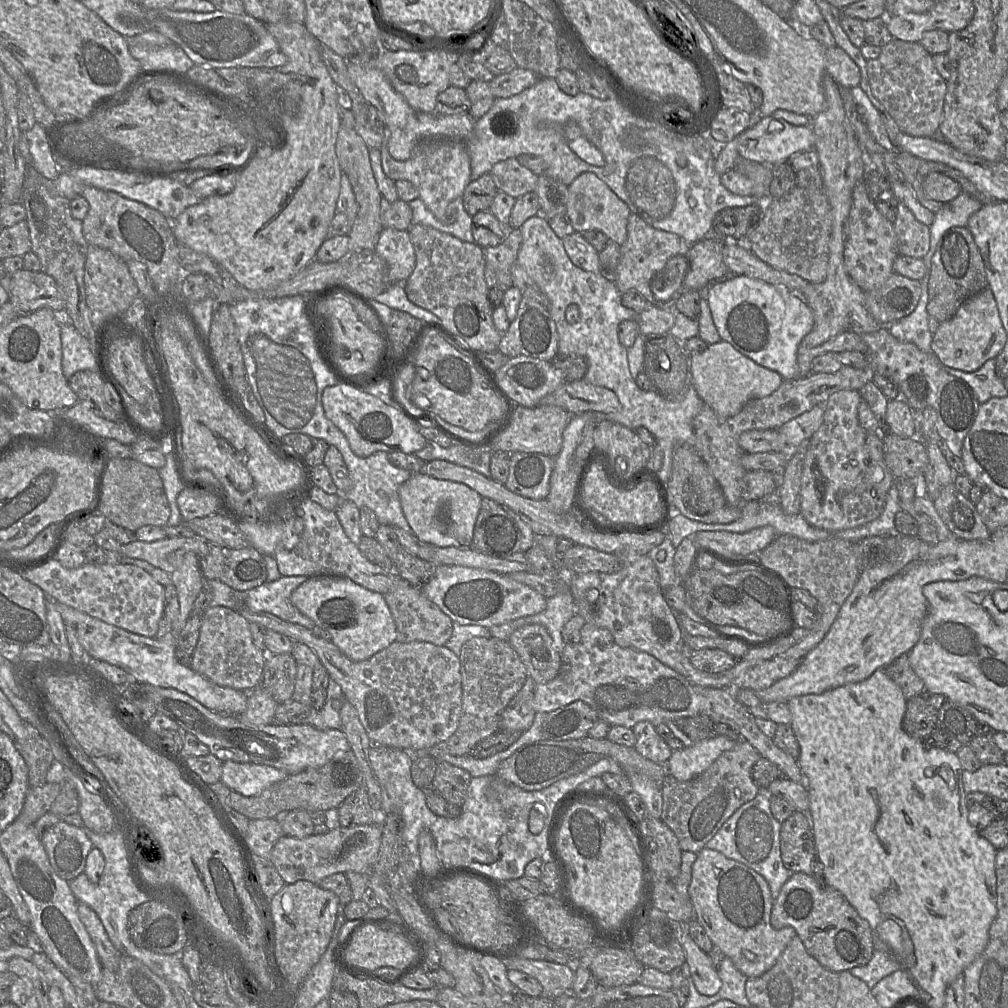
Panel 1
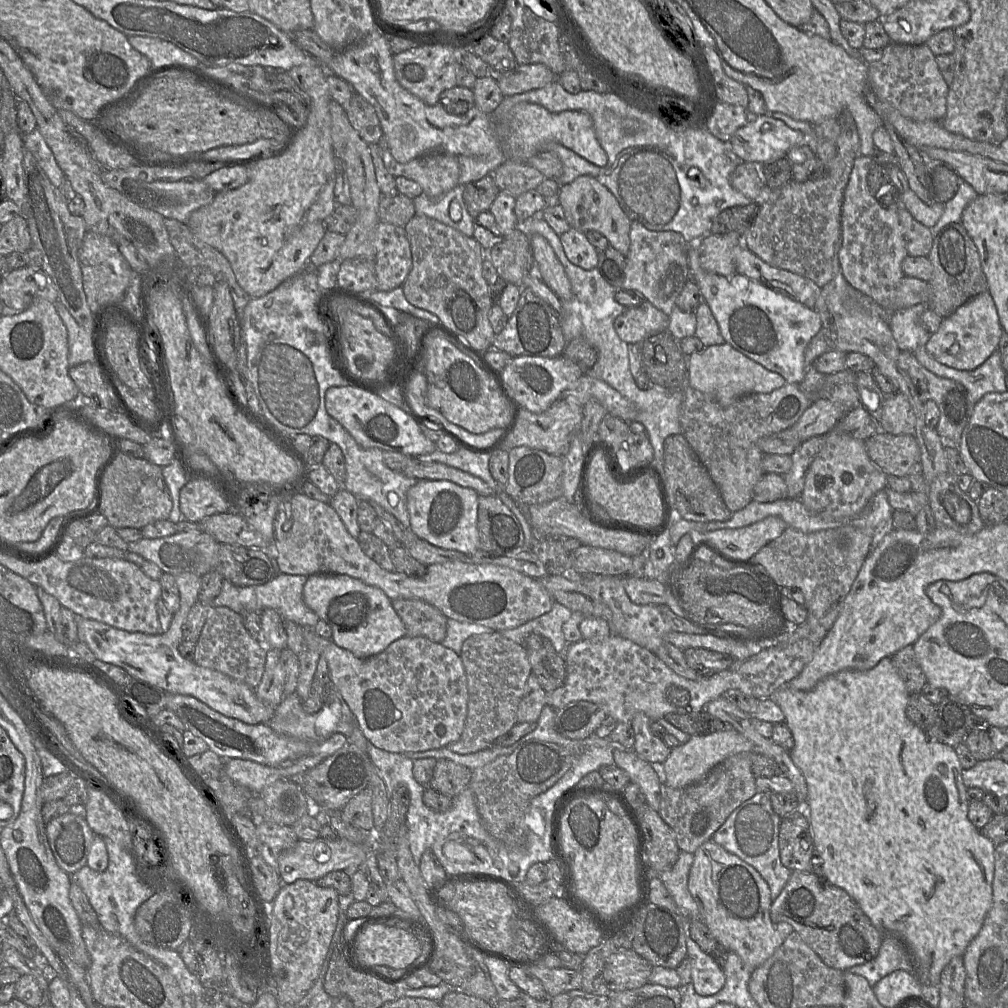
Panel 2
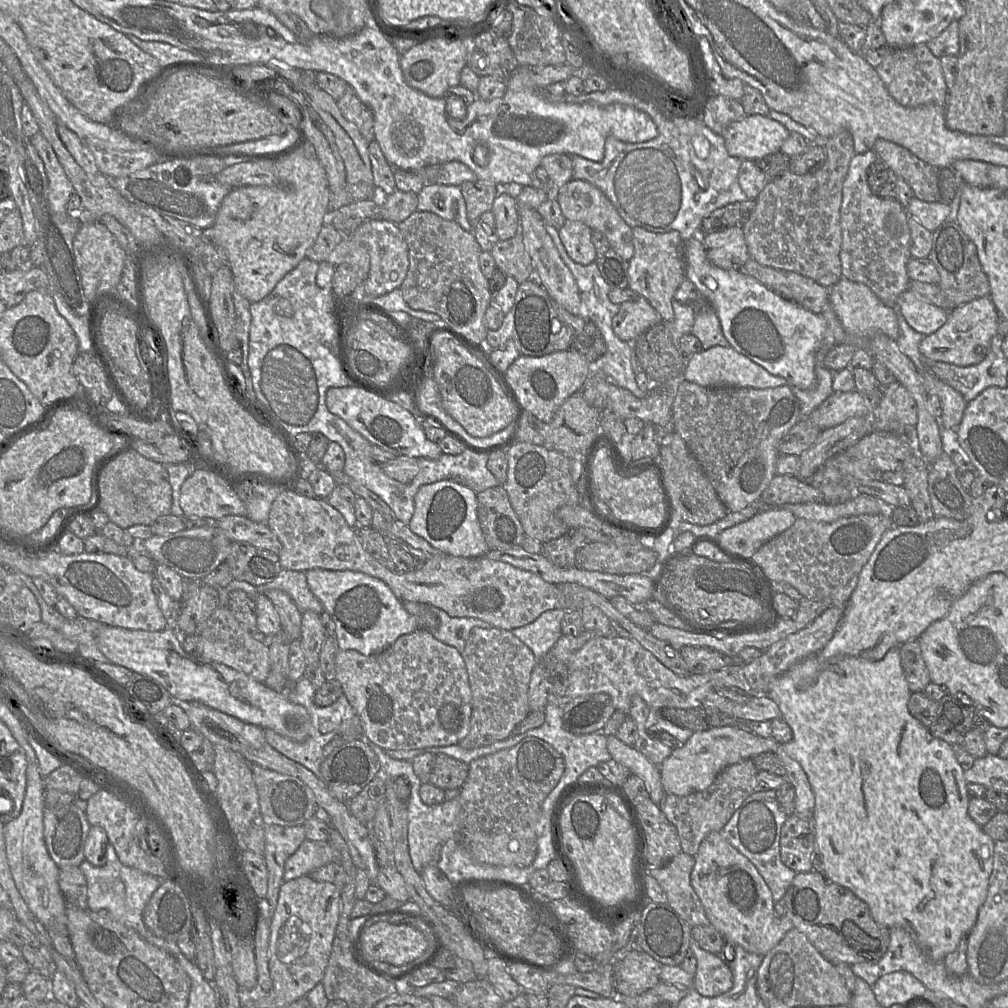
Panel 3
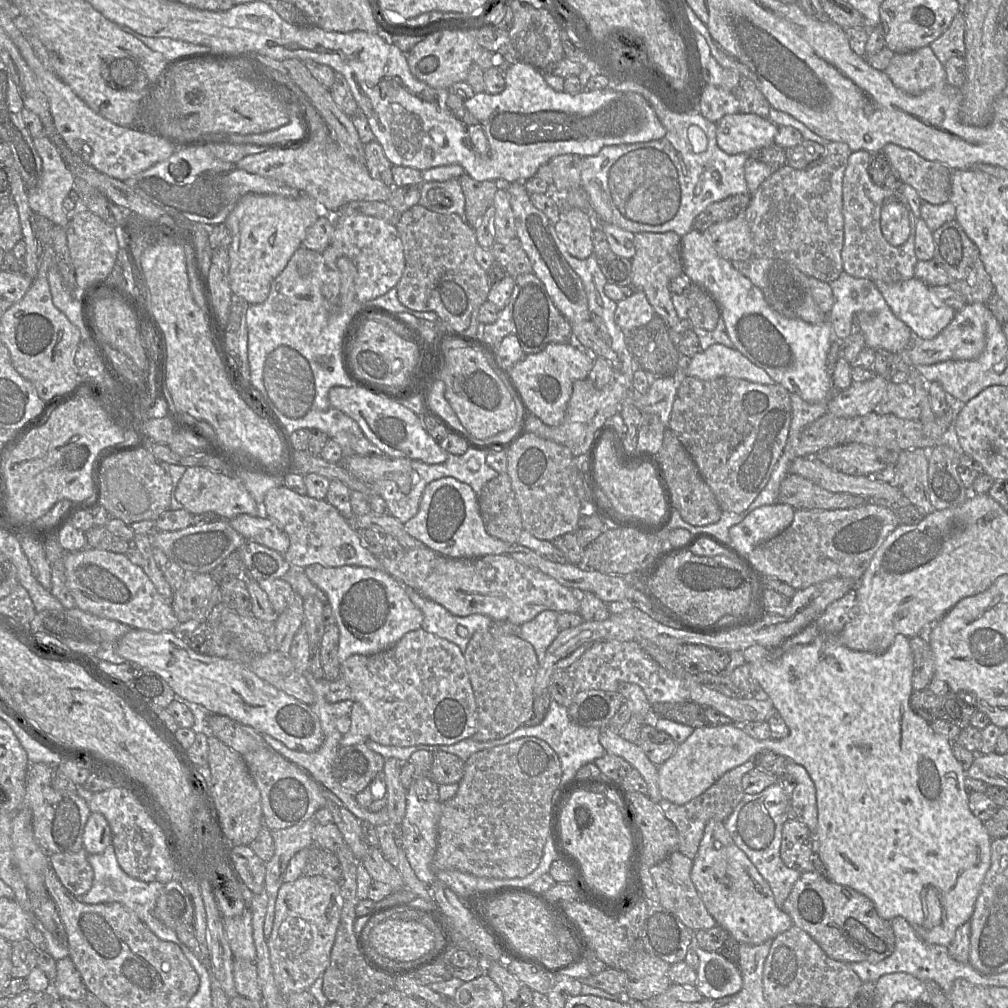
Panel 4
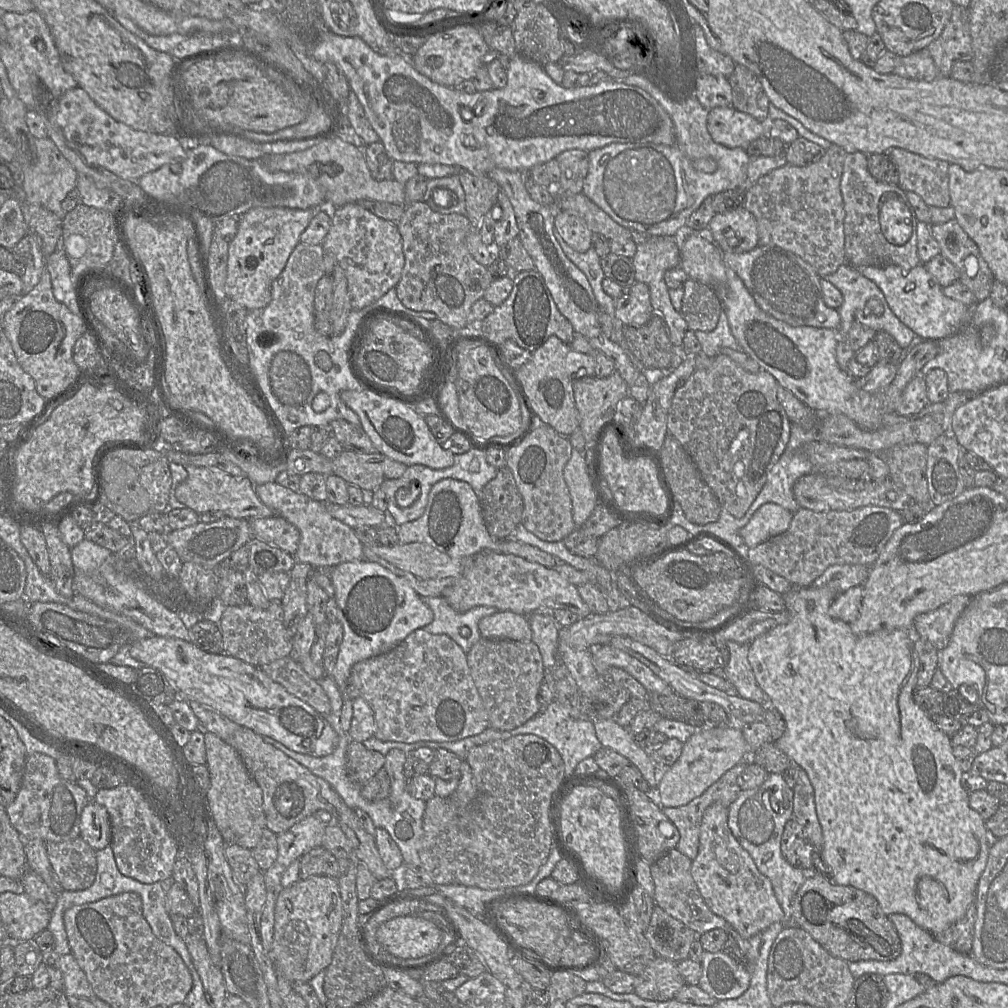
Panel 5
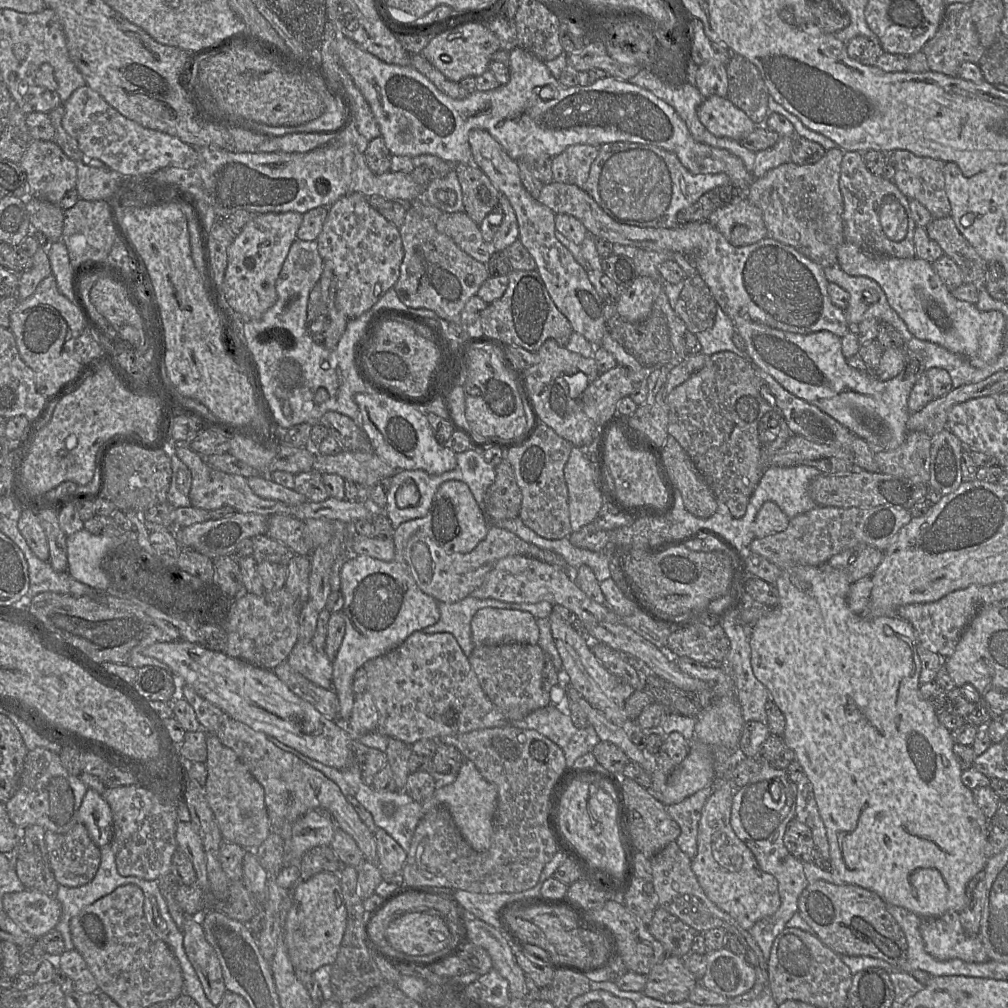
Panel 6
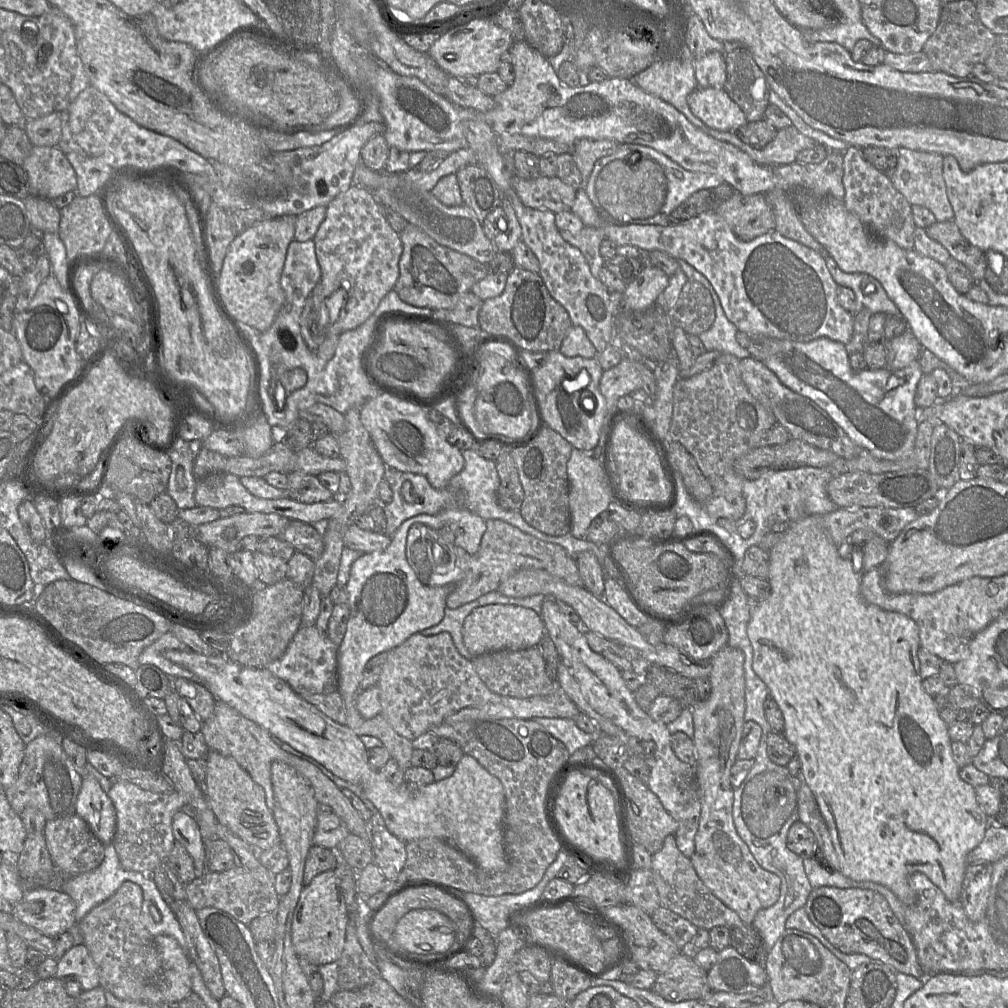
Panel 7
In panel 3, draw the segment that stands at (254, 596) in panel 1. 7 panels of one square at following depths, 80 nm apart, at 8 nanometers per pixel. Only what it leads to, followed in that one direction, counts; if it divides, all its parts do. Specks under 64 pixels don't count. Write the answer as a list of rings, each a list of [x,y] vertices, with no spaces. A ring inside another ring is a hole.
[[[283,569],[274,580],[256,587],[258,594],[265,594],[266,591],[272,589],[284,591],[291,597],[301,613],[313,611],[320,615],[324,611],[321,602],[308,586],[305,571]]]

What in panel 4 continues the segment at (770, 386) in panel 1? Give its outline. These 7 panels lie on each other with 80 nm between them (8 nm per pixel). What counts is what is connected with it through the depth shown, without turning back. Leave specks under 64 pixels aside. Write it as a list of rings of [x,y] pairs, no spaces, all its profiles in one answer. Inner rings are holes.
[[[714,344],[689,359],[687,376],[705,381],[731,377],[764,385],[775,383],[765,370],[737,349],[722,344]]]

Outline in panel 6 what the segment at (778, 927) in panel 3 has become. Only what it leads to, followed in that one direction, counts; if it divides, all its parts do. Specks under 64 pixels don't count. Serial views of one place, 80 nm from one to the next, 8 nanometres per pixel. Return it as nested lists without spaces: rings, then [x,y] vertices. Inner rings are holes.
[[[715,778],[712,785],[707,786],[707,787],[712,787],[713,793],[708,798],[708,800],[705,803],[703,810],[702,810],[702,815],[701,815],[701,819],[699,822],[698,835],[697,835],[697,855],[695,856],[695,858],[693,858],[691,860],[691,868],[696,876],[701,888],[705,892],[706,896],[718,908],[720,908],[724,912],[728,913],[731,917],[733,917],[743,929],[749,931],[757,921],[759,921],[765,917],[773,915],[780,907],[778,881],[776,880],[776,878],[773,875],[766,873],[760,869],[760,867],[755,859],[755,856],[753,855],[751,850],[736,836],[736,834],[734,833],[734,831],[731,827],[730,818],[731,818],[732,800],[733,800],[733,796],[734,796],[734,792],[735,792],[735,787],[733,786],[732,782],[722,781],[722,780],[718,780],[717,778]]]

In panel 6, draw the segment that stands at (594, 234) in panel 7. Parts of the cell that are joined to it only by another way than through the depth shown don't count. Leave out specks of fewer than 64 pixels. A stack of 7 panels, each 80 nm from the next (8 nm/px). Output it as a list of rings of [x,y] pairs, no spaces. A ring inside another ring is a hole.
[[[557,231],[555,232],[555,236],[558,241],[571,252],[574,259],[584,268],[589,281],[598,295],[602,299],[609,299],[610,295],[608,291],[601,285],[601,277],[604,273],[601,266],[601,258],[598,255],[595,245],[596,238],[588,234],[582,243],[575,244]]]

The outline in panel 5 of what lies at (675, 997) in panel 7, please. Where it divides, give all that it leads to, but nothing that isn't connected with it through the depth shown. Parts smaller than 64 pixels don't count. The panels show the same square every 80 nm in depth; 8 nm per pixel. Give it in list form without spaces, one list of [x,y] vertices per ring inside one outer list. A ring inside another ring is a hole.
[[[656,956],[641,974],[635,975],[637,978],[634,993],[651,1001],[674,999],[676,993],[686,985],[677,963]]]

